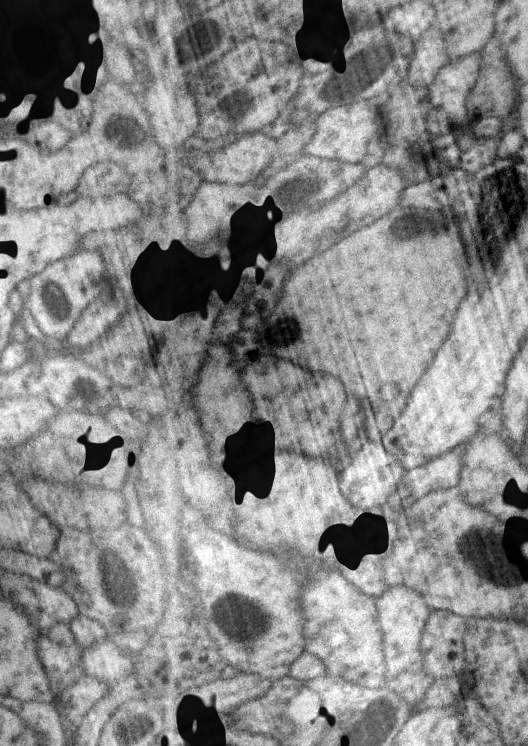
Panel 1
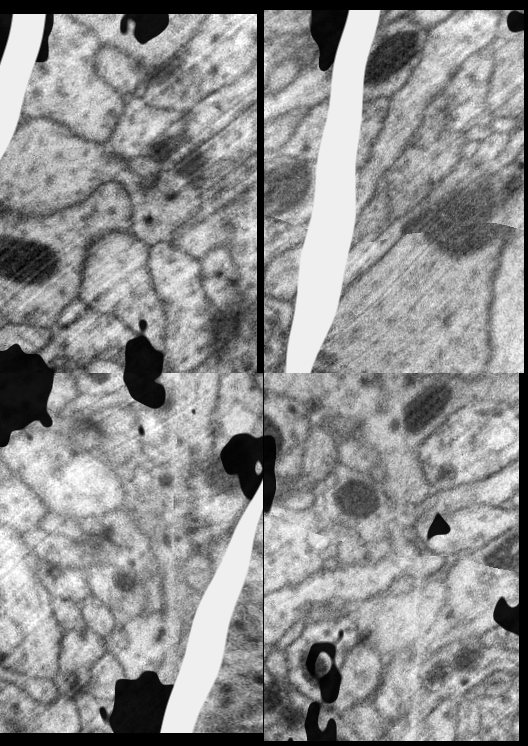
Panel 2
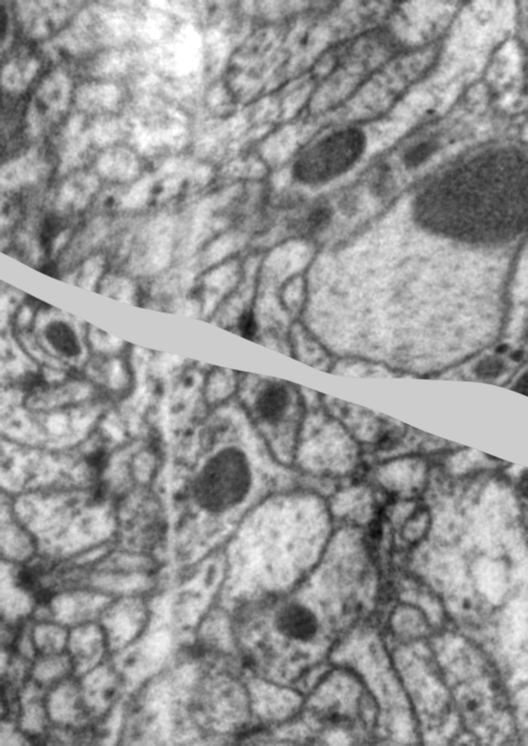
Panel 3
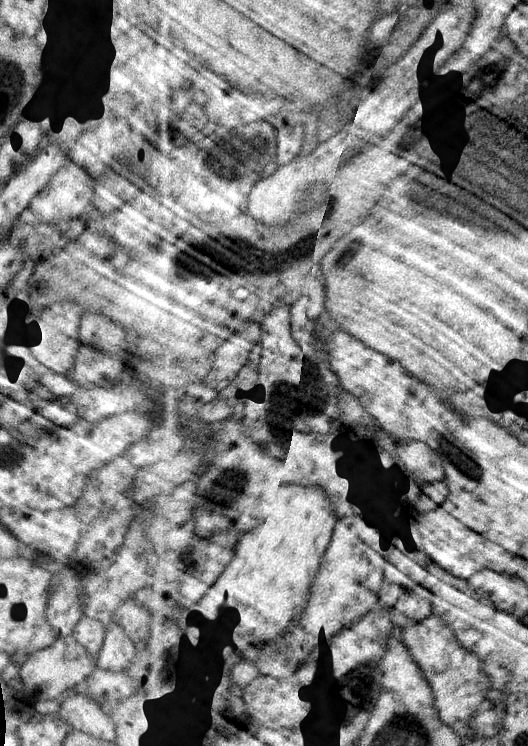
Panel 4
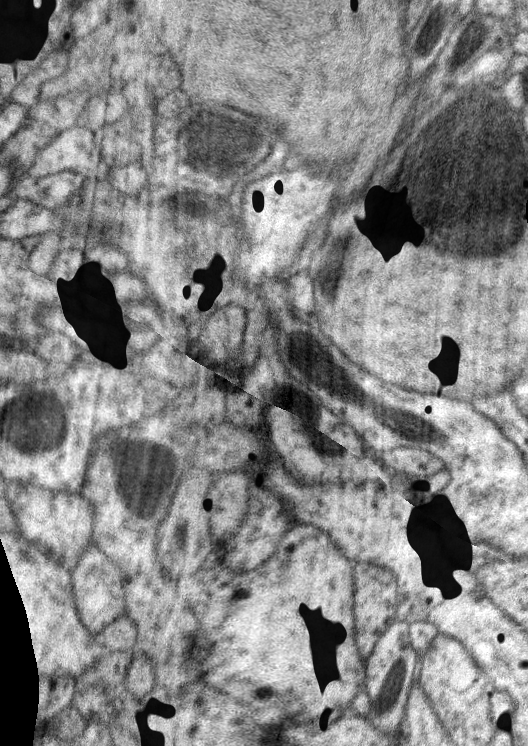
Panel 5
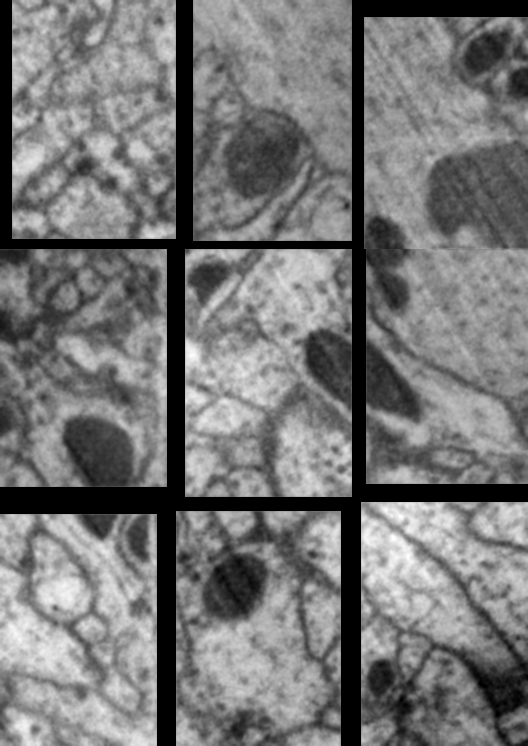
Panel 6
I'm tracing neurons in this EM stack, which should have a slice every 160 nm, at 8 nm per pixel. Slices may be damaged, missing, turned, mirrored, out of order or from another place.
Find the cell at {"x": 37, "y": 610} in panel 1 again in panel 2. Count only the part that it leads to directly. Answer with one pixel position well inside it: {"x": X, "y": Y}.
{"x": 69, "y": 585}

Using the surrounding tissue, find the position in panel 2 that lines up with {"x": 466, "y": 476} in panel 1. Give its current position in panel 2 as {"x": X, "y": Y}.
{"x": 226, "y": 124}

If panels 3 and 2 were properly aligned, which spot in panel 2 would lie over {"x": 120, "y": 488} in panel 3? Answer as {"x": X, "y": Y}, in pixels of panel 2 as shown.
{"x": 117, "y": 456}

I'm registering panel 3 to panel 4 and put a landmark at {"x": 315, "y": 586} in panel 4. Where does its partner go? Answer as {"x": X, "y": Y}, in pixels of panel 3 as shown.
{"x": 312, "y": 607}

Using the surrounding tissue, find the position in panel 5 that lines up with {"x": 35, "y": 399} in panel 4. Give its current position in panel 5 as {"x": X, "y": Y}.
{"x": 70, "y": 351}

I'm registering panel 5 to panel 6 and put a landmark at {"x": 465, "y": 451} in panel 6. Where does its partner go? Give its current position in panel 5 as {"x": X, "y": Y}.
{"x": 443, "y": 453}

